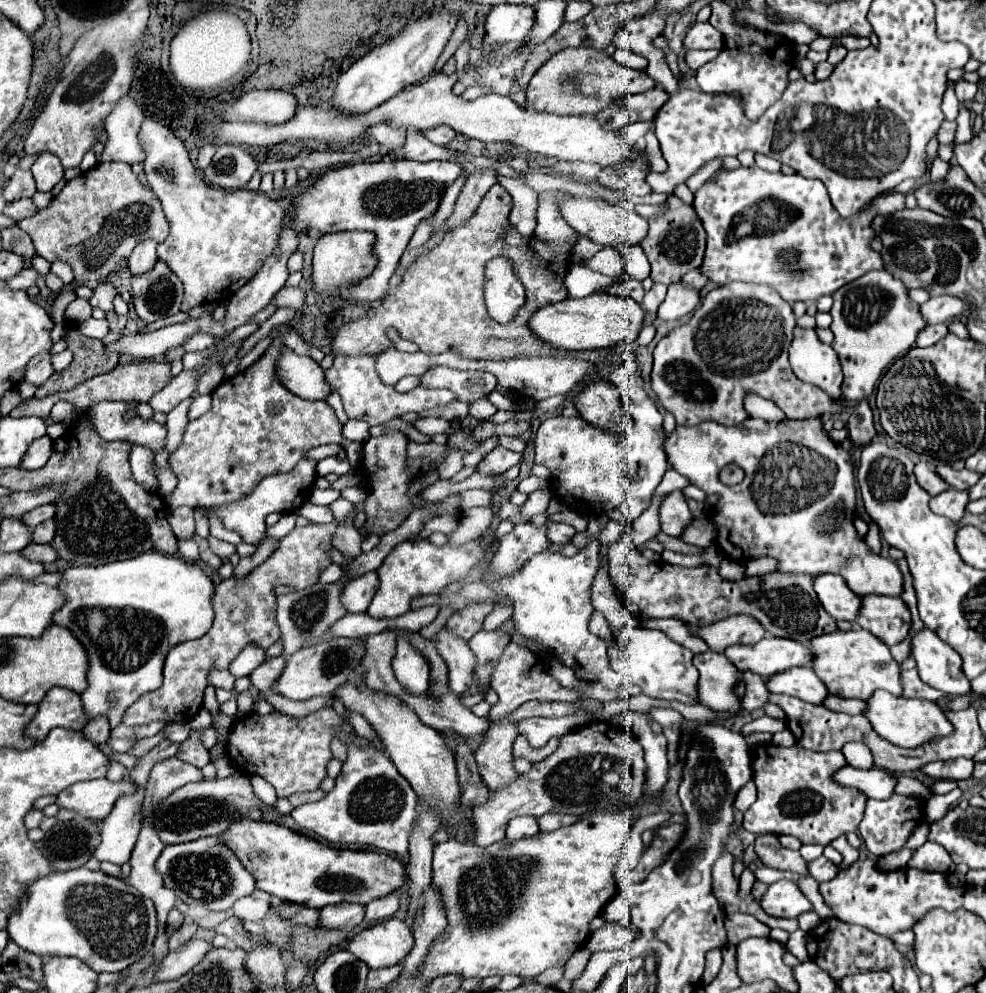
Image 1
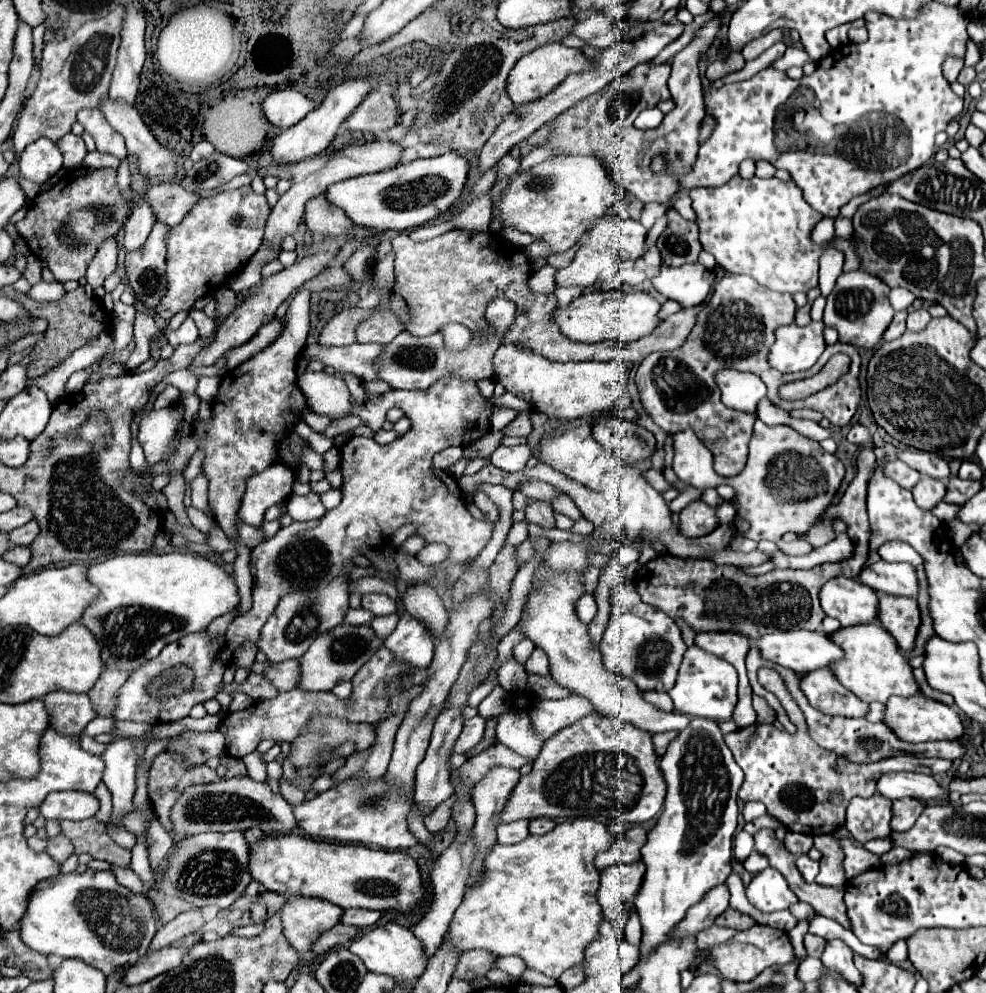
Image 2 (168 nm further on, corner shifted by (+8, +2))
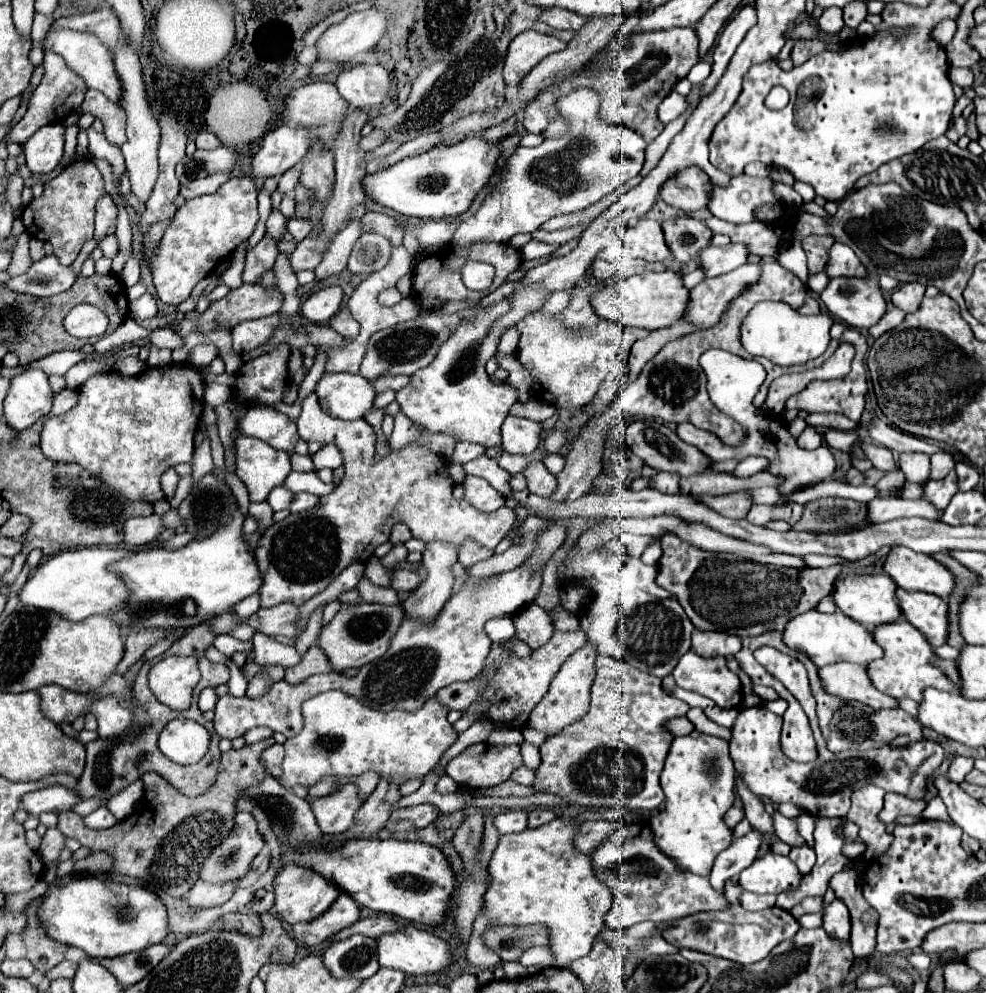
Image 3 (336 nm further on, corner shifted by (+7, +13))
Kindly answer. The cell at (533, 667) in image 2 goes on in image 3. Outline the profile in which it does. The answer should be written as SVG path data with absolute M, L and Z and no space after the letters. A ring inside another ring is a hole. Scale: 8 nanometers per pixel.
M531 603L523 611L513 615L513 623L517 629L517 637L531 649L539 649L541 645L545 645L555 631L551 615L547 615L547 611L537 603Z

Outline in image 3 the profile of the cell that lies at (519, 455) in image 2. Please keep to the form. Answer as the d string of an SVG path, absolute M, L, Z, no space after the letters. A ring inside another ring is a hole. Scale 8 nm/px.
M509 415L503 423L503 449L509 453L529 455L537 449L541 423Z

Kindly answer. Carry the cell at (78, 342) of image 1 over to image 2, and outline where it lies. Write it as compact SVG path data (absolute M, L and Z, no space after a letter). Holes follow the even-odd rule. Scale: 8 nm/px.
M4 286L2 292L6 292L10 298L18 300L26 310L30 310L32 316L36 318L46 318L48 320L48 330L46 330L46 338L42 342L38 342L32 350L32 354L36 356L36 360L28 366L28 378L30 380L38 380L42 378L48 370L56 368L60 362L64 362L74 350L78 350L80 346L84 346L92 336L100 334L106 328L106 322L110 318L110 314L104 310L102 302L96 300L86 300L84 296L84 288L76 288L74 292L64 294L60 300L56 302L36 302L32 300L28 294L20 294L16 292L12 286Z

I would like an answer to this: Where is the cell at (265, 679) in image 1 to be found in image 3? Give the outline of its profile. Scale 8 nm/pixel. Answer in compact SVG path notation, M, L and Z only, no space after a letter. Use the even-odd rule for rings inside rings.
M313 645L295 667L285 671L285 681L297 685L307 677L311 677L313 673L329 673L329 671L333 671L333 667L331 663L327 663L327 655L323 655L321 647Z

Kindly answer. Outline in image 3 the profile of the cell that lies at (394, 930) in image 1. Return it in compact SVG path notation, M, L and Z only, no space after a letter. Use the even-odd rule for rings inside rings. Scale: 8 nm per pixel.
M405 923L397 933L391 935L381 935L377 937L377 951L379 951L379 965L389 967L389 969L399 969L407 975L429 975L429 973L439 973L447 967L453 965L453 953L451 945L423 929L417 929L411 923Z

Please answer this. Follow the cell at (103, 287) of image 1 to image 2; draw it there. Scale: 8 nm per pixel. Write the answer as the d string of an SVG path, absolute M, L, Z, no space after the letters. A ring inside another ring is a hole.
M108 238L96 252L86 272L86 280L94 290L98 290L104 284L104 280L116 270L116 256L118 256L116 238Z

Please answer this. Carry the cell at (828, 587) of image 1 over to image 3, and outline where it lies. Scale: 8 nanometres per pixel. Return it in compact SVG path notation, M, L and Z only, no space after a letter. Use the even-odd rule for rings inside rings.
M841 575L841 579L835 585L835 605L839 607L839 611L843 611L845 615L849 615L851 619L869 625L869 627L877 627L877 625L885 625L891 621L897 621L903 613L899 607L899 601L895 599L895 581L889 575Z

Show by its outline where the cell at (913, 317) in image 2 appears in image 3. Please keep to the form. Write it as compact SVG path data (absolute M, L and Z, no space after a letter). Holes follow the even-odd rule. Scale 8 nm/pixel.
M903 283L891 295L893 307L897 307L897 309L901 309L905 313L913 313L915 309L919 309L923 293L925 293L925 285L923 283Z

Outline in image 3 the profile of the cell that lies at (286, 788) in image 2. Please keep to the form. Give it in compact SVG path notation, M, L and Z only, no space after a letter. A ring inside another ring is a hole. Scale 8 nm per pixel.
M275 743L271 747L267 747L263 753L261 753L261 763L265 765L267 773L273 775L273 777L279 777L281 775L281 761L285 757L285 751L283 751L283 745Z

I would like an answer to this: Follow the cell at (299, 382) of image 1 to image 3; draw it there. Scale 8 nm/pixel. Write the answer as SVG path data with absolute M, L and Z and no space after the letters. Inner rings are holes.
M325 373L315 393L323 411L337 419L349 419L343 415L351 415L351 421L363 419L373 409L377 395L367 379L351 373Z

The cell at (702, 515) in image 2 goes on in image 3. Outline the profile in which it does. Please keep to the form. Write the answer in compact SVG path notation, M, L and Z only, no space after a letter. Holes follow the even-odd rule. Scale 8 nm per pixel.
M739 491L739 493L731 493L731 495L721 495L721 497L697 497L699 501L703 501L705 505L709 505L711 509L715 509L717 513L725 515L725 517L733 517L733 519L745 519L749 509L753 507L753 497L751 491Z

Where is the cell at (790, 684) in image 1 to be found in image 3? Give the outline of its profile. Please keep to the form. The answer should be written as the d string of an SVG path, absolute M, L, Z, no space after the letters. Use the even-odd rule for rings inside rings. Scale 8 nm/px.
M833 663L819 669L827 693L845 701L861 701L873 709L897 707L895 697L883 695L869 679L867 667L857 663Z

